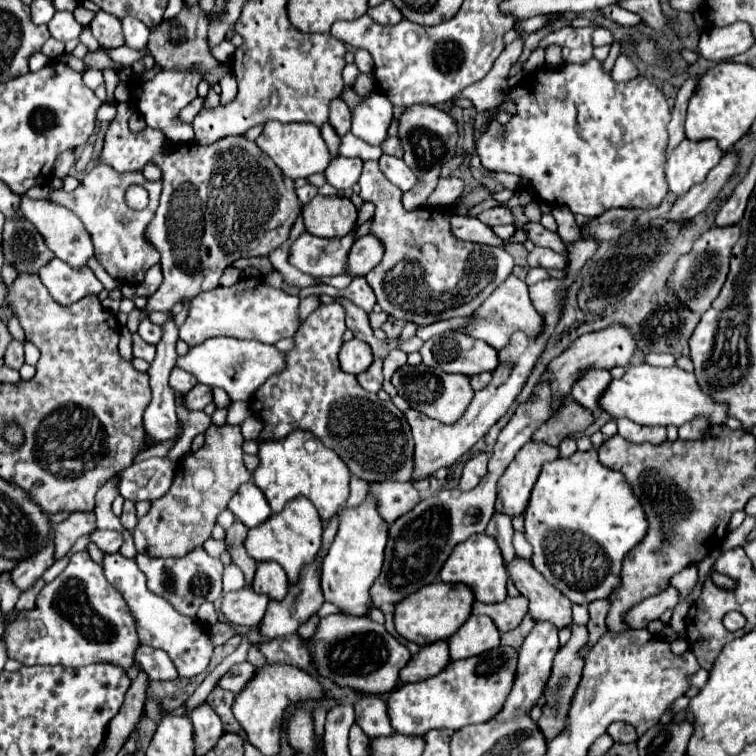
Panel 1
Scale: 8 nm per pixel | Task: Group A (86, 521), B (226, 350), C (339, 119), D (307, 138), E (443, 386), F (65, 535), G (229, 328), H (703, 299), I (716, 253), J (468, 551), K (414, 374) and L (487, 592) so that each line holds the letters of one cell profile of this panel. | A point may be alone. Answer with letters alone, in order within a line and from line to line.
A F
B
C
D
E K
G
H I
J L

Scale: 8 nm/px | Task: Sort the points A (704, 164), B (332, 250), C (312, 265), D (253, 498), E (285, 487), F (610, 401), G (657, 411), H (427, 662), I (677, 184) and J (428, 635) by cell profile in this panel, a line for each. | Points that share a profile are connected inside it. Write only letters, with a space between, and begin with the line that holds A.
A I
B C
D
E
F G
H
J

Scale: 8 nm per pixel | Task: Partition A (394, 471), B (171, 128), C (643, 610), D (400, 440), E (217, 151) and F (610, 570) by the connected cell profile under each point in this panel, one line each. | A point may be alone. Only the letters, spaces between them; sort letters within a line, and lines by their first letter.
A D
B
C
E
F

